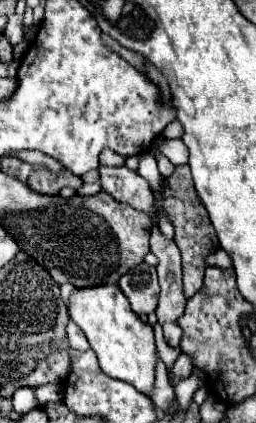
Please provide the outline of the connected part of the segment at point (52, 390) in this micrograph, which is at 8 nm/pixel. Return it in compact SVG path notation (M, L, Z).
M42 385L42 387L34 389L34 395L36 395L38 405L44 407L50 401L60 401L64 391L62 391L62 385Z

